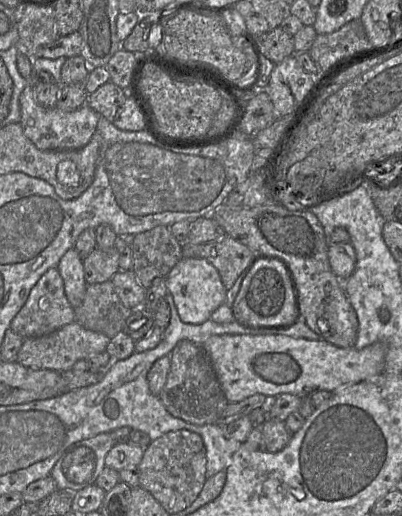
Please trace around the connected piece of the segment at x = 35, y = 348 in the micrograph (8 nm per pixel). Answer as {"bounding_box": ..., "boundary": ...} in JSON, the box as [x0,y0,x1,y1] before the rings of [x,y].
{"bounding_box":[16,321,110,372],"boundary":[[[74,321],[62,328],[36,338],[24,339],[16,361],[32,369],[50,369],[58,372],[73,369],[76,362],[106,351],[110,339],[99,332],[88,330]]]}

